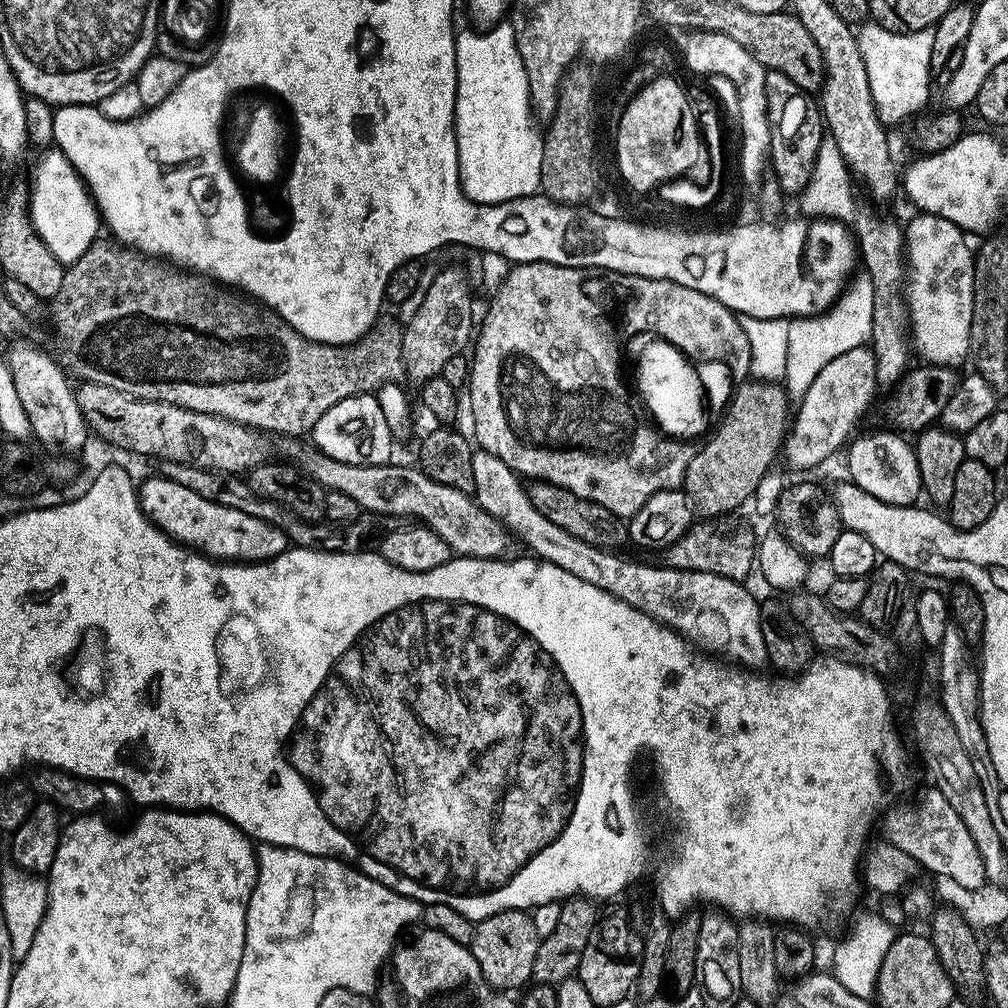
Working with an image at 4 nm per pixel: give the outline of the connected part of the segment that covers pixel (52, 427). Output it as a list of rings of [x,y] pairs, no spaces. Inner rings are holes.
[[[16,338],[6,349],[10,374],[14,374],[14,387],[18,389],[18,399],[22,401],[22,410],[30,418],[32,436],[40,439],[52,452],[72,454],[80,452],[90,437],[90,429],[84,420],[82,410],[77,406],[74,396],[74,384],[69,373],[62,367],[55,355],[47,356],[40,348],[35,348],[28,340]]]

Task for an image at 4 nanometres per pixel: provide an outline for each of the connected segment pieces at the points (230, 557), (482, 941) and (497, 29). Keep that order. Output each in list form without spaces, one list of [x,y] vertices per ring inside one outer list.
[[[153,476],[153,480],[139,485],[140,509],[176,543],[217,562],[273,560],[275,556],[288,551],[290,541],[287,532],[262,522],[262,518],[254,518],[250,514],[242,514],[242,510],[230,510],[218,502],[210,502],[202,498],[202,494],[194,494],[194,490],[186,490],[186,486],[178,486],[178,482],[170,482],[165,476]]]
[[[507,908],[479,921],[475,929],[470,947],[489,986],[494,990],[523,989],[532,980],[534,954],[538,954],[542,939],[538,930],[534,930],[531,915],[519,908]]]
[[[510,22],[491,25],[487,30],[472,30],[476,32],[457,31],[456,34],[456,145],[458,146],[458,162],[460,163],[460,187],[464,193],[478,204],[505,204],[519,196],[535,196],[540,187],[542,174],[542,150],[544,141],[541,133],[536,133],[532,125],[534,113],[530,102],[530,86],[526,78],[526,66],[522,66],[522,54],[518,54],[518,46],[514,38],[514,26]]]

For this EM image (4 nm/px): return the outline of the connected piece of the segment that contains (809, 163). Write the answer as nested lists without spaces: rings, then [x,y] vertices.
[[[766,71],[766,106],[770,122],[770,170],[781,193],[803,193],[810,181],[819,146],[826,139],[826,125],[819,103],[786,76]]]

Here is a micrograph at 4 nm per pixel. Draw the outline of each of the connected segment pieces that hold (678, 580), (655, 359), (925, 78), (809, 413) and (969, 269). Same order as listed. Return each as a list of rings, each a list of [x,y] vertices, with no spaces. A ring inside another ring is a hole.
[[[476,450],[472,454],[472,465],[474,466],[474,499],[477,504],[503,524],[516,540],[518,538],[522,543],[529,544],[536,551],[533,553],[539,559],[549,560],[554,566],[574,574],[574,578],[582,578],[582,582],[590,582],[590,586],[598,586],[598,590],[606,590],[606,594],[634,606],[647,616],[654,617],[658,623],[671,628],[673,632],[679,632],[685,641],[691,642],[705,653],[719,654],[721,657],[729,656],[724,658],[733,665],[743,666],[748,670],[760,670],[763,669],[760,668],[763,664],[769,663],[766,638],[762,634],[761,601],[755,600],[744,589],[745,585],[741,581],[731,580],[713,572],[691,572],[681,568],[661,566],[659,563],[658,565],[639,564],[636,560],[623,560],[615,551],[596,548],[594,544],[580,541],[578,537],[550,522],[549,518],[546,518],[532,503],[529,489],[522,483],[521,477],[512,472],[510,466],[502,462],[502,458],[494,458],[494,454]]]
[[[655,341],[653,352],[646,353],[638,370],[638,390],[647,408],[652,412],[655,425],[665,434],[673,439],[694,440],[706,428],[708,411],[703,396],[701,382],[699,380],[697,367],[688,359],[684,353],[678,351],[672,344],[664,341]]]
[[[868,22],[859,29],[856,42],[866,66],[870,94],[881,124],[891,126],[906,119],[911,112],[927,106],[928,91],[932,88],[934,75],[932,28],[923,28],[917,32],[890,32],[875,22]]]
[[[868,346],[846,350],[846,354],[838,354],[834,362],[822,366],[818,378],[814,378],[799,397],[800,409],[797,412],[795,409],[794,419],[784,437],[782,460],[784,458],[792,468],[812,468],[845,447],[846,441],[857,431],[856,423],[878,393],[875,366],[876,356]]]
[[[921,211],[919,215],[903,229],[910,344],[924,364],[959,369],[960,363],[969,359],[972,350],[970,318],[974,314],[974,248],[968,245],[969,237],[964,229],[954,222],[932,212]]]

